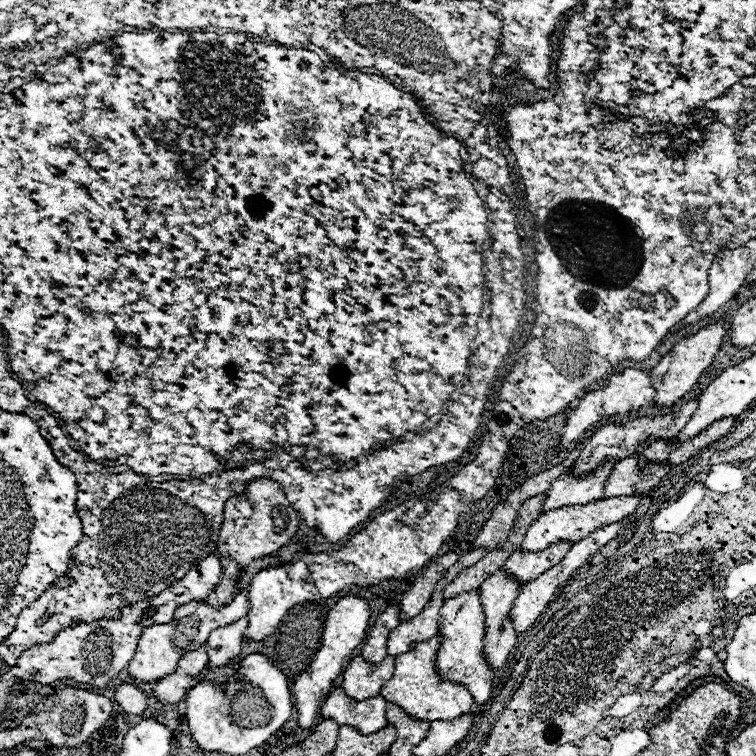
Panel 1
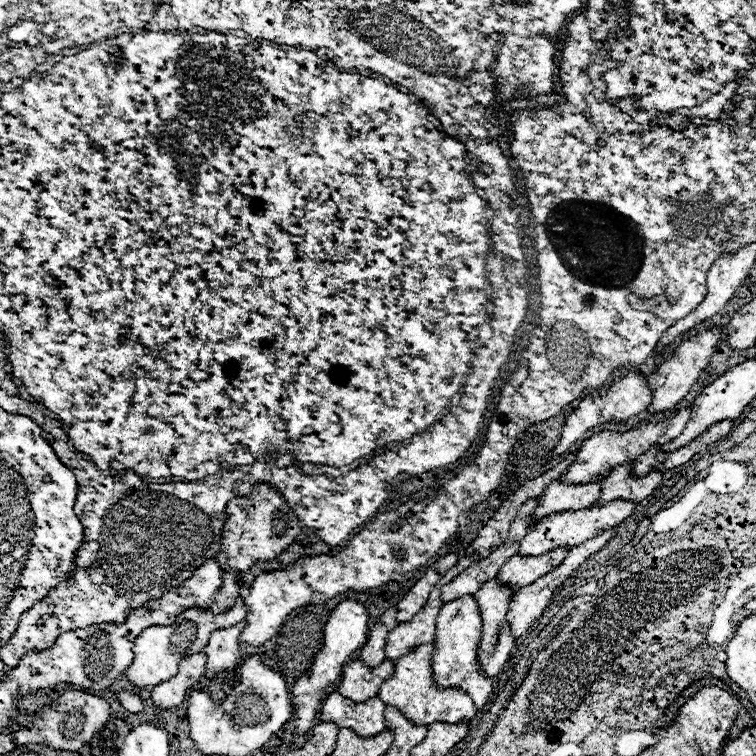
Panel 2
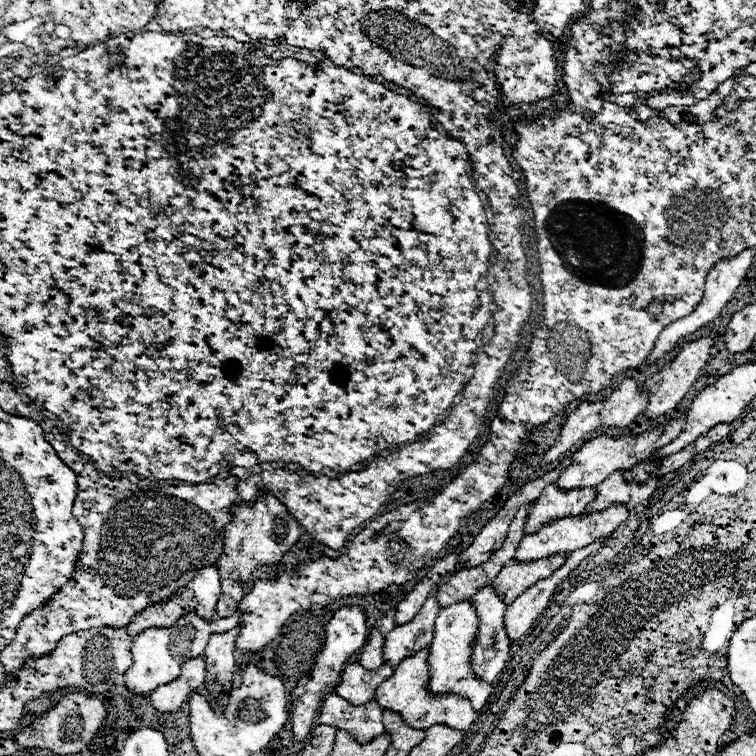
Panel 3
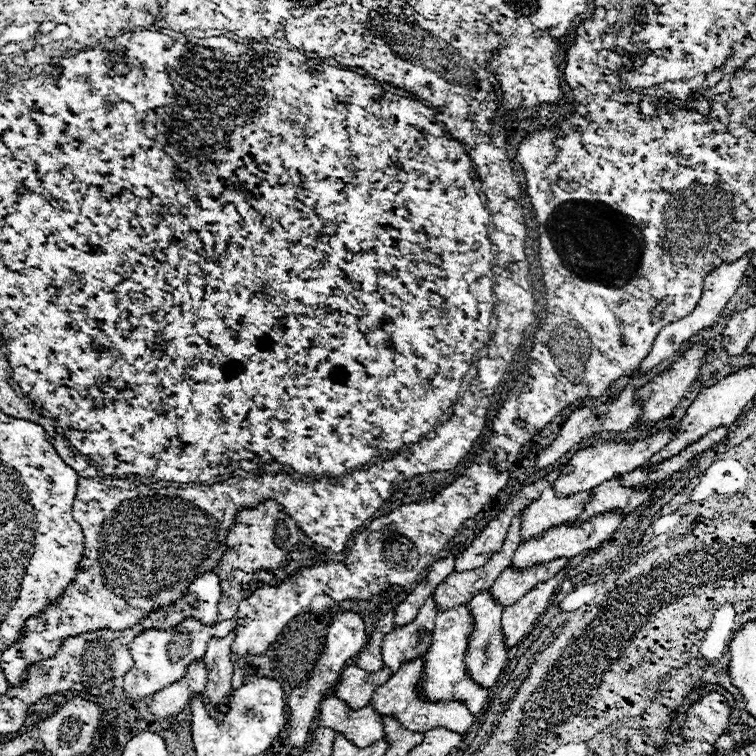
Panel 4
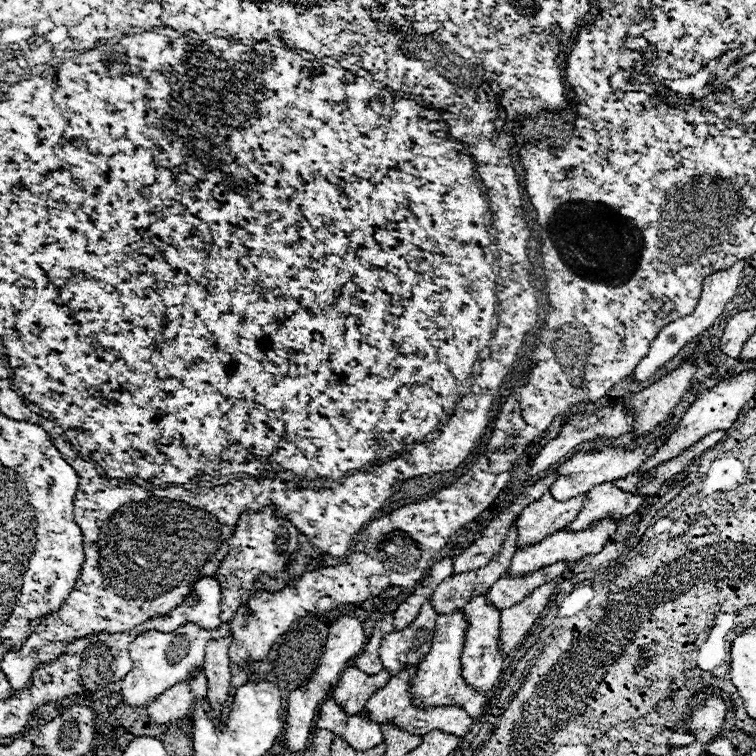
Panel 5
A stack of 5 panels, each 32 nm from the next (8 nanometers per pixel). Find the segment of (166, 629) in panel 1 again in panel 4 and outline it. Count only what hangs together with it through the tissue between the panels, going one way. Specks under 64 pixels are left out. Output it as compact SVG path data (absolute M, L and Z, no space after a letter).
M186 618L186 620L182 620L182 624L178 624L172 630L154 630L152 628L152 630L146 630L146 632L138 634L134 638L134 642L130 644L130 654L132 654L134 666L124 676L124 684L122 684L124 692L132 700L150 698L160 688L164 688L164 686L172 684L174 680L182 678L184 668L192 660L202 660L202 656L206 652L206 644L212 636L226 636L230 630L234 630L234 618L220 620L212 626L204 626L200 620Z

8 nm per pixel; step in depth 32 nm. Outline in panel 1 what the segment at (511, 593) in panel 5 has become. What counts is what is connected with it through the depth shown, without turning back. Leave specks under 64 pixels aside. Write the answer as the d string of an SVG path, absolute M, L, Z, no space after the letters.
M570 542L550 544L550 548L544 548L542 552L522 552L522 548L518 548L518 552L514 552L514 556L510 556L510 560L506 560L502 568L518 576L522 582L530 582L544 570L558 564L566 556L570 546Z

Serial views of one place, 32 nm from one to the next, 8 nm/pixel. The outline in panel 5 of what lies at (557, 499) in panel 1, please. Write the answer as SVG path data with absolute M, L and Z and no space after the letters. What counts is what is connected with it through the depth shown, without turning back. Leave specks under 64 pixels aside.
M548 488L540 500L522 510L518 518L518 548L530 542L540 542L548 534L568 526L582 510L584 500L586 494L576 496L574 500L558 502Z

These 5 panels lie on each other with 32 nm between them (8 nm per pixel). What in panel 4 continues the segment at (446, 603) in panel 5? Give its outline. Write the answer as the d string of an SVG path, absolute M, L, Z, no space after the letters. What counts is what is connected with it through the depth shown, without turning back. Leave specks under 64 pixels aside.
M522 512L518 516L514 516L502 548L482 568L474 568L468 572L454 572L436 588L434 598L436 598L438 610L448 610L452 606L466 604L466 602L470 602L472 596L476 596L478 592L492 586L492 582L500 576L500 572L512 562L514 552L522 540L520 522L522 522Z

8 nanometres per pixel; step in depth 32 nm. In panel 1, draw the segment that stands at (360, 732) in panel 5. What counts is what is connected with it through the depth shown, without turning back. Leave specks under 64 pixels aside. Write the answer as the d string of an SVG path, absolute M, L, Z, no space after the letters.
M338 686L324 700L322 716L334 718L338 724L356 726L362 734L372 734L386 726L386 700L382 696L354 700Z

